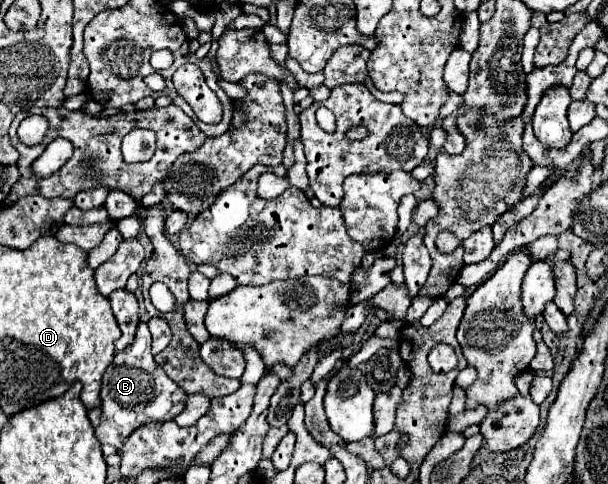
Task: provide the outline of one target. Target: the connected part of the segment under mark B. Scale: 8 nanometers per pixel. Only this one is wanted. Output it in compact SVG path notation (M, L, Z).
M139 322L135 340L125 350L117 352L113 362L103 374L101 388L101 422L95 428L95 436L101 444L121 448L123 440L139 426L147 422L173 420L185 408L187 394L159 368L151 354L151 332L145 322Z

